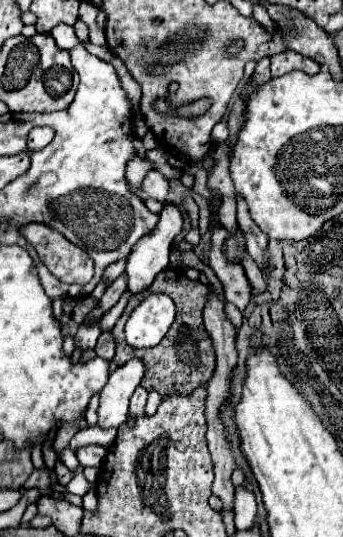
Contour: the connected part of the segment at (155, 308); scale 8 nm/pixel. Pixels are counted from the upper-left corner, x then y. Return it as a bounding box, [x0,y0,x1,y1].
[125,294,175,348]

